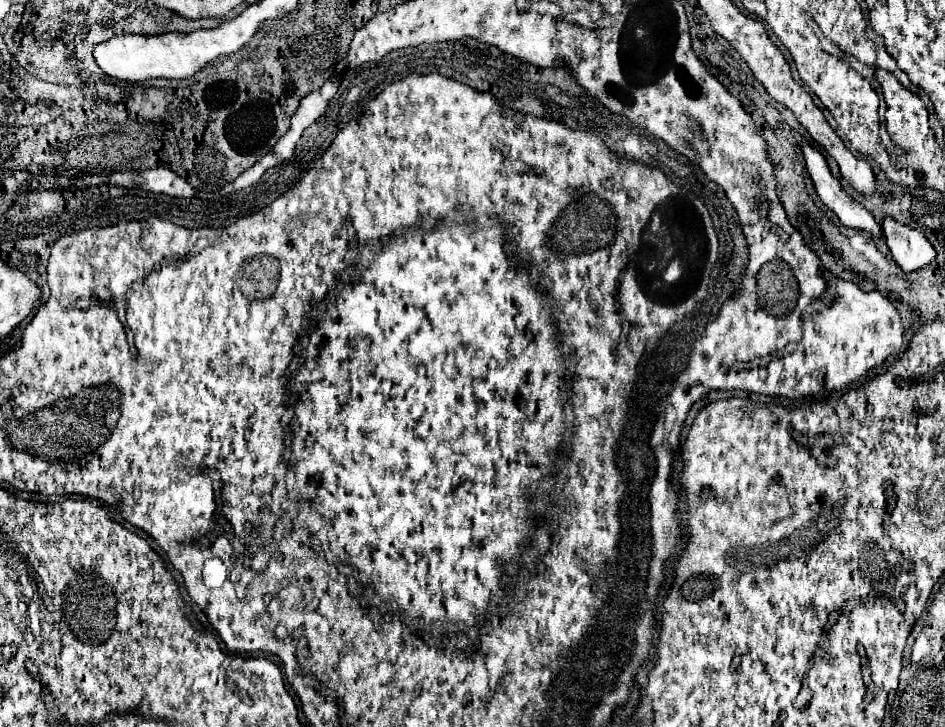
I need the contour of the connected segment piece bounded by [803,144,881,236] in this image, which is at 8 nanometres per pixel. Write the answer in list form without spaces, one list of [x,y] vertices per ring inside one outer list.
[[[809,144],[803,146],[803,154],[805,154],[809,176],[815,184],[819,198],[823,200],[823,204],[827,208],[831,208],[845,226],[855,228],[855,230],[865,230],[873,236],[881,236],[881,226],[875,222],[871,212],[867,212],[863,208],[861,202],[851,198],[841,188],[839,180],[829,172],[829,166],[827,166],[823,154],[815,148],[811,148]]]

